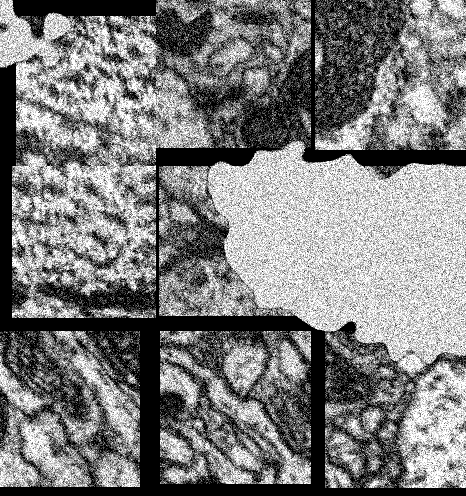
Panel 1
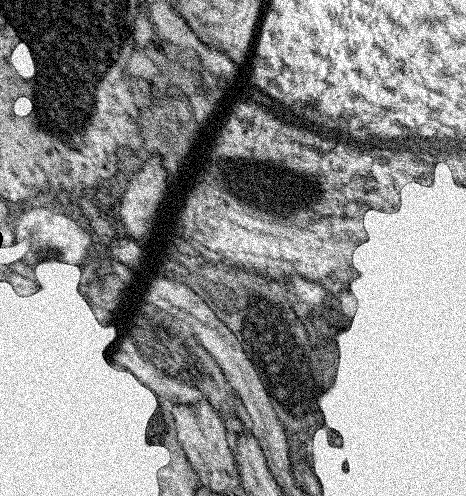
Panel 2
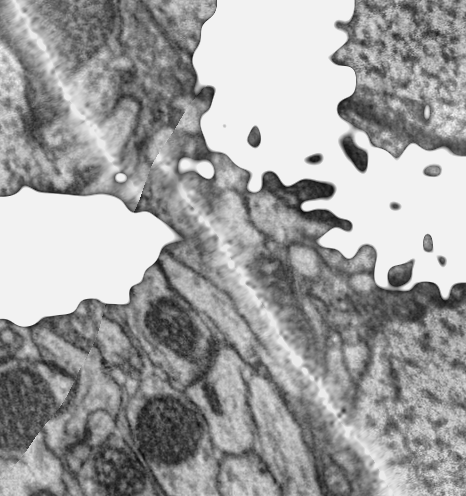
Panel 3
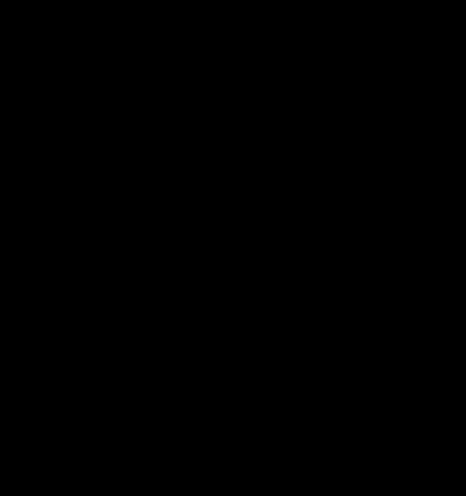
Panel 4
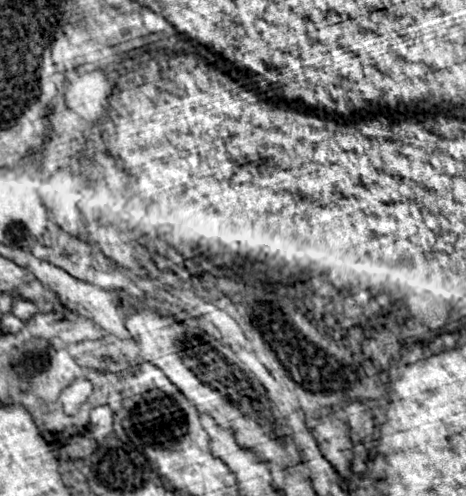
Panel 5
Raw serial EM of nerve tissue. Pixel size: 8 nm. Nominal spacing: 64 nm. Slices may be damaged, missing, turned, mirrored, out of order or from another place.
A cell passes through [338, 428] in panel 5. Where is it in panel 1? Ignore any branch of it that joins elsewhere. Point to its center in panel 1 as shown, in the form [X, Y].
[347, 451]

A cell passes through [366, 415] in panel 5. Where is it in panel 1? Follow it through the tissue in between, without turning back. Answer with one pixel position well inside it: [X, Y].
[375, 418]

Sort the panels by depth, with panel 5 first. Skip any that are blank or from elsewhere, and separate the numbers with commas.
5, 1, 2, 3

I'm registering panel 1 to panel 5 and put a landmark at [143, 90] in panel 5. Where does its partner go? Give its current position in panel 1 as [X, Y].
[165, 280]

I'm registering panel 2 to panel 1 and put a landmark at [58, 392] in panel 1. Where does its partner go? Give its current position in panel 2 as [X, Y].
[214, 399]

